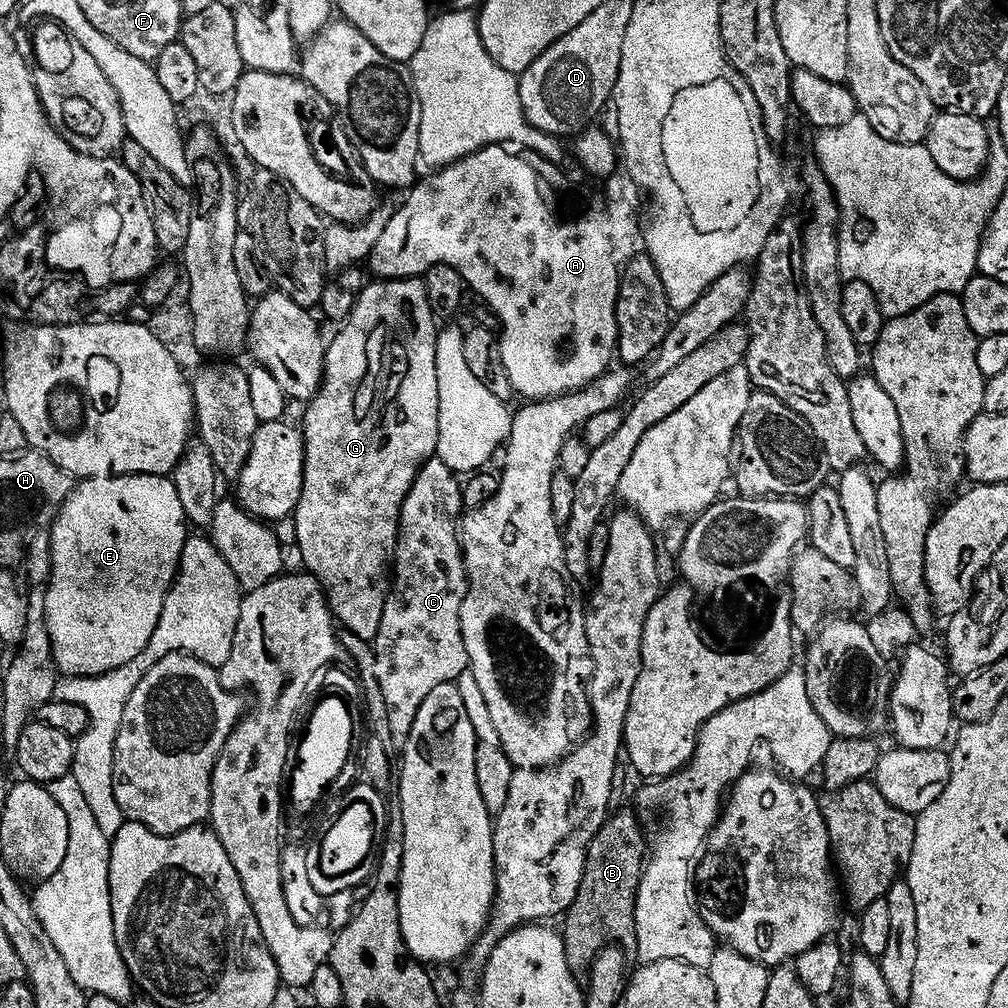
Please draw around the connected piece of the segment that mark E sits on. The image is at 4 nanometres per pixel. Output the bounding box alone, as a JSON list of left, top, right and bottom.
[46,476,190,677]

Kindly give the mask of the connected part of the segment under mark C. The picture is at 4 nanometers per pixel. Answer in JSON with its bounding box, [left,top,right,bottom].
[374,458,469,746]

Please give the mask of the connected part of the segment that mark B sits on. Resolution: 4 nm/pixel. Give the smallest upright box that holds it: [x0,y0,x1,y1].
[562,812,650,974]

